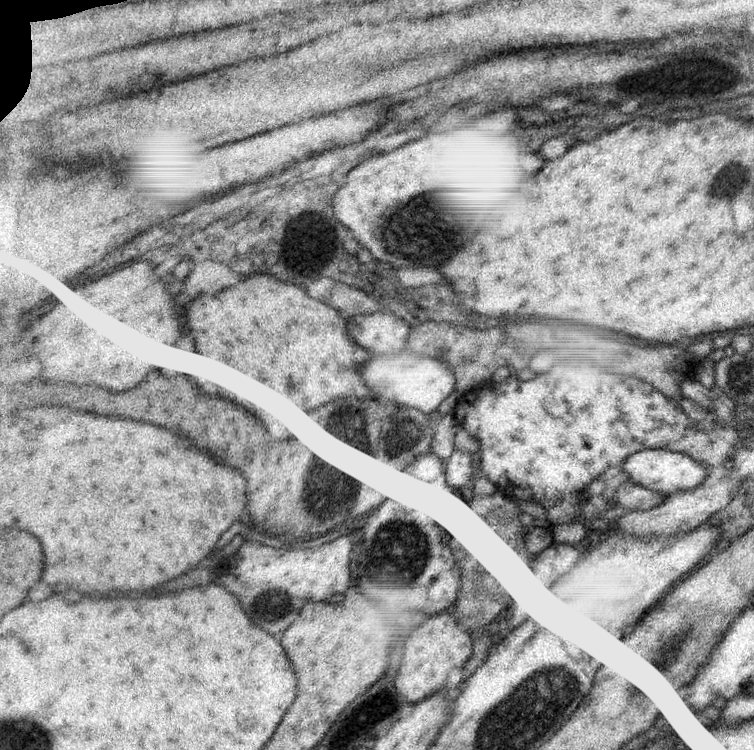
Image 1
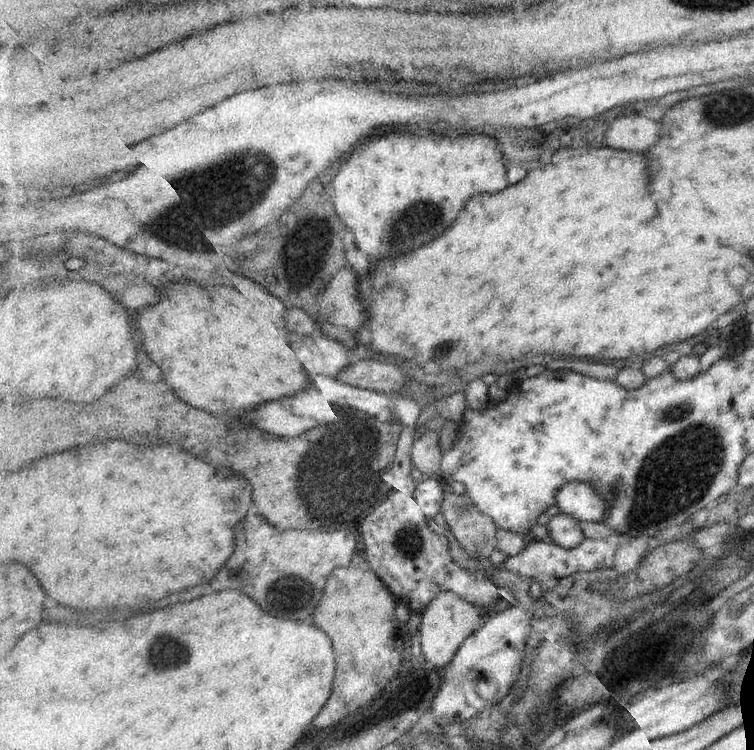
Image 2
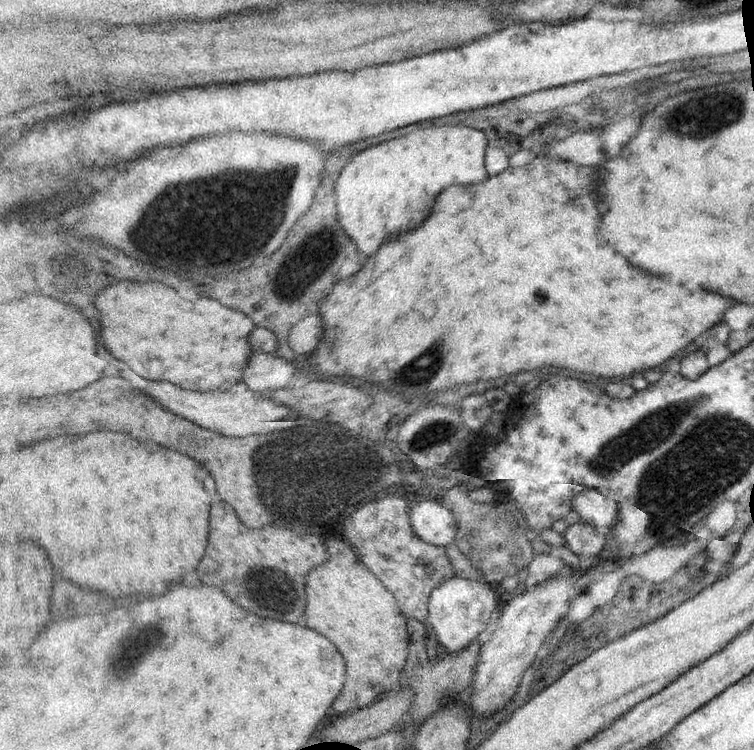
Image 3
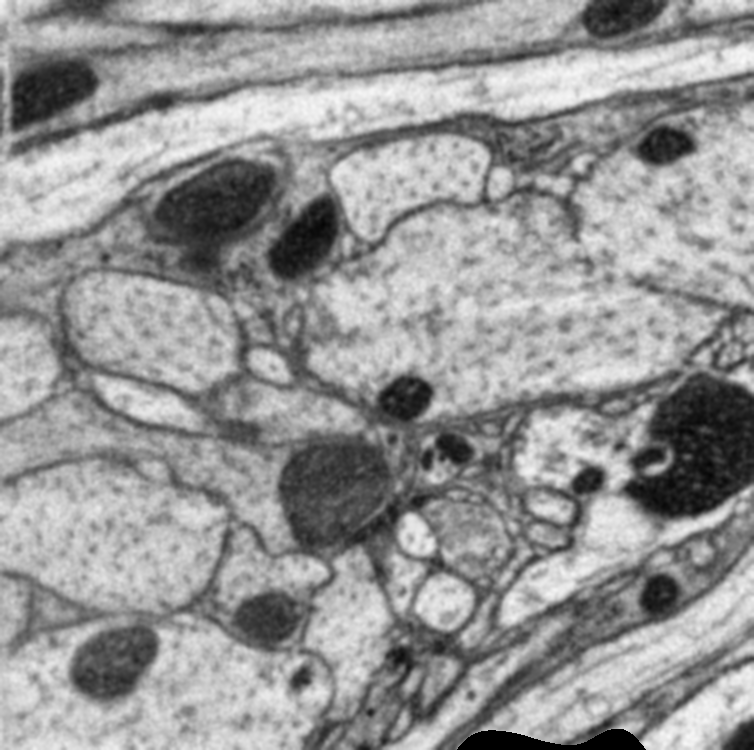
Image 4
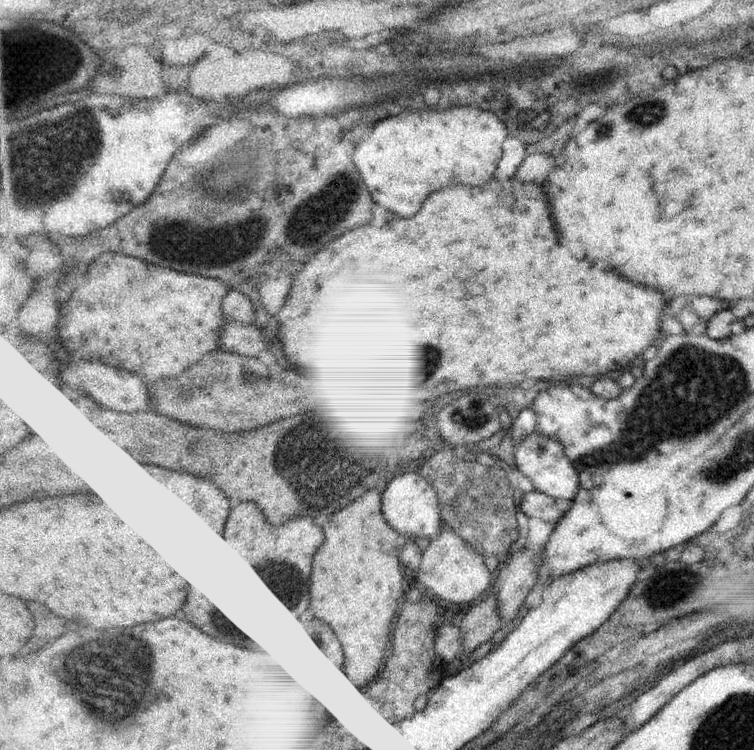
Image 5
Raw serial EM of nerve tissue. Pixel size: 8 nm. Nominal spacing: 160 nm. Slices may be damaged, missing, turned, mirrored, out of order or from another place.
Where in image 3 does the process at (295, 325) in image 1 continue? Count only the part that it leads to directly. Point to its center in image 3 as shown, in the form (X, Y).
(199, 347)

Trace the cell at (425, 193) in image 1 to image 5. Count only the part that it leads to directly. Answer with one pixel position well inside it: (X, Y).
(405, 159)

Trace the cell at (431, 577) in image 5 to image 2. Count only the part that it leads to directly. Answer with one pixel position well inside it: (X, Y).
(449, 620)

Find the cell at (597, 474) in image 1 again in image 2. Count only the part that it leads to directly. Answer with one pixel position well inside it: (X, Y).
(660, 454)

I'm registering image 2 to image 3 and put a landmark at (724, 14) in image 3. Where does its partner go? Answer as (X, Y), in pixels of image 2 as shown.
(720, 11)

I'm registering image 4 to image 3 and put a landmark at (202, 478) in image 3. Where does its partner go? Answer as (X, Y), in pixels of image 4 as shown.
(230, 498)

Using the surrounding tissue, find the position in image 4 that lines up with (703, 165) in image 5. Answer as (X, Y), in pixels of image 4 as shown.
(712, 199)

